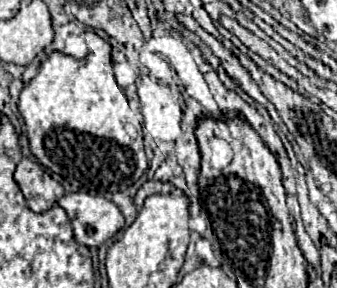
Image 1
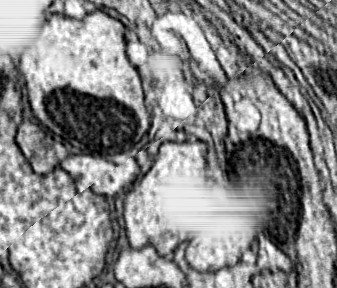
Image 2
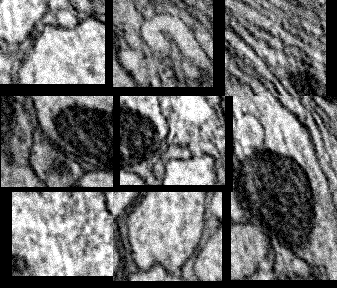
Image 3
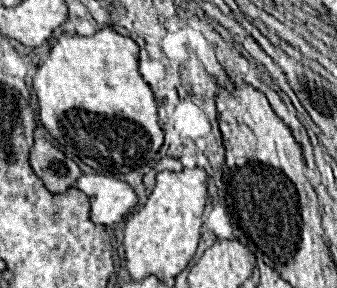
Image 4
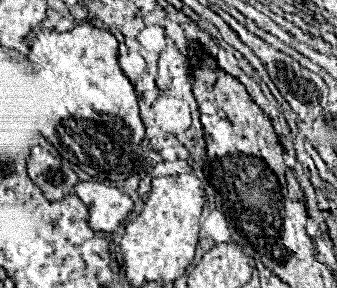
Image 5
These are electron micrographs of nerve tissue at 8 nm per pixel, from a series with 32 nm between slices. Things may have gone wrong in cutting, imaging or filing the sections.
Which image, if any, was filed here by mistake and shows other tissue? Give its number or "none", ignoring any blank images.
none

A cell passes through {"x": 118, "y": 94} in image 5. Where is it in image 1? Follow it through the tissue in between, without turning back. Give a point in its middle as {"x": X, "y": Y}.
{"x": 81, "y": 127}

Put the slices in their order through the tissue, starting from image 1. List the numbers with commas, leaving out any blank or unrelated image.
1, 2, 3, 4, 5

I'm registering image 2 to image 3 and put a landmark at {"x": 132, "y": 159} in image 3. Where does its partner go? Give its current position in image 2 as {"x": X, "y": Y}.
{"x": 112, "y": 149}

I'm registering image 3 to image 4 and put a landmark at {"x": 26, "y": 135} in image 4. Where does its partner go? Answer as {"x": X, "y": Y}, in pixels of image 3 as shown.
{"x": 25, "y": 138}

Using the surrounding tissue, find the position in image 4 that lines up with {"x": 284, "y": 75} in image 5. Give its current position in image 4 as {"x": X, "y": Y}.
{"x": 305, "y": 85}

